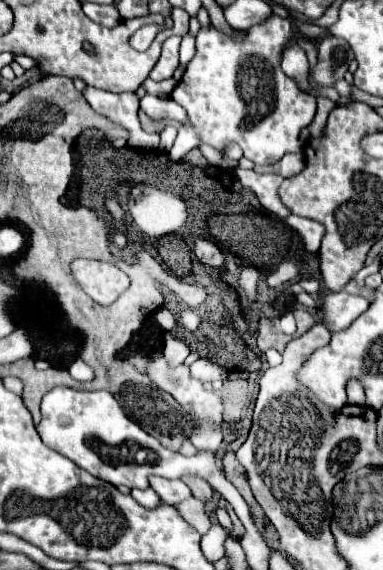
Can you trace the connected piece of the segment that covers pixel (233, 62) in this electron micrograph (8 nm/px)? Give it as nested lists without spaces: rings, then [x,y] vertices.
[[[272,16],[266,22],[246,30],[242,40],[234,38],[232,34],[224,34],[212,24],[200,28],[196,36],[196,54],[188,62],[182,80],[172,92],[174,100],[186,110],[188,122],[182,124],[182,128],[178,130],[178,138],[172,150],[168,152],[170,158],[180,160],[200,144],[210,144],[216,150],[224,150],[230,144],[238,144],[244,152],[244,158],[252,160],[258,166],[272,166],[288,152],[302,152],[300,130],[310,126],[310,122],[314,120],[316,98],[312,94],[300,92],[280,68],[282,52],[294,38],[294,24],[280,16]]]

